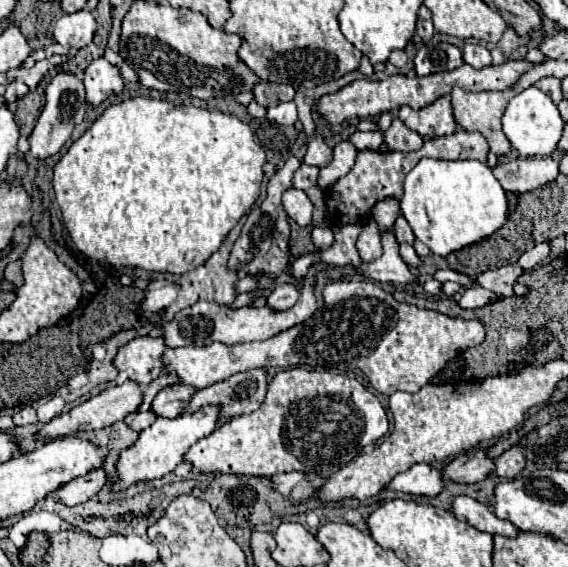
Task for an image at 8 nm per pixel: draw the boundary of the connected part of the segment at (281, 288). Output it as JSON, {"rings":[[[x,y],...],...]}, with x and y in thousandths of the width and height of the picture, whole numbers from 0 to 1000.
{"rings":[[[491,501],[477,522],[470,526],[470,536],[481,547],[505,547],[526,529],[526,511],[516,501]]]}

